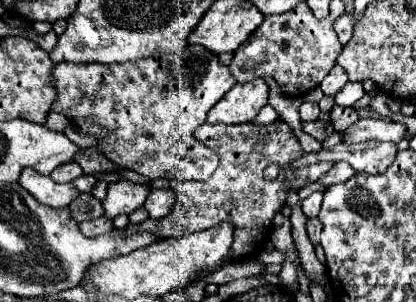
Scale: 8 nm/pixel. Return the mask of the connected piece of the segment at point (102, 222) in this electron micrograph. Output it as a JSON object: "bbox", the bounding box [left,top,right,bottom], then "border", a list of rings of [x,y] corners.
{"bbox":[79,216,112,236],"border":[[[100,216],[100,218],[92,218],[88,222],[79,223],[79,228],[84,236],[98,236],[98,234],[112,230],[112,220],[108,220],[106,216]]]}

